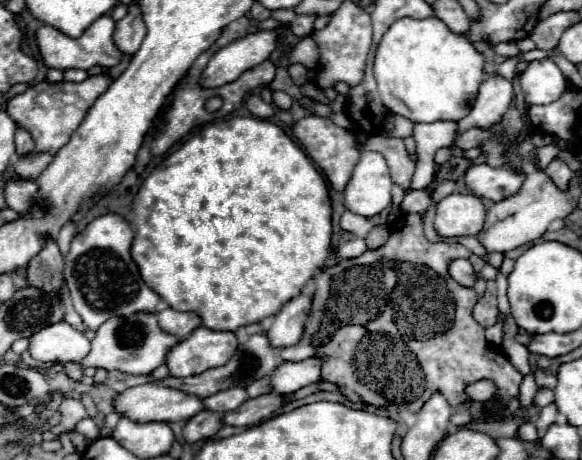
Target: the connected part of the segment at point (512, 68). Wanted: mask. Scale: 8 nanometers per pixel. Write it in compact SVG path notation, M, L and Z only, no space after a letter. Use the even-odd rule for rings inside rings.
M512 56L512 58L506 58L500 66L498 66L498 74L500 76L504 76L504 78L508 78L508 80L512 80L514 78L514 72L516 72L516 66L518 66L518 62L520 62L520 56Z

